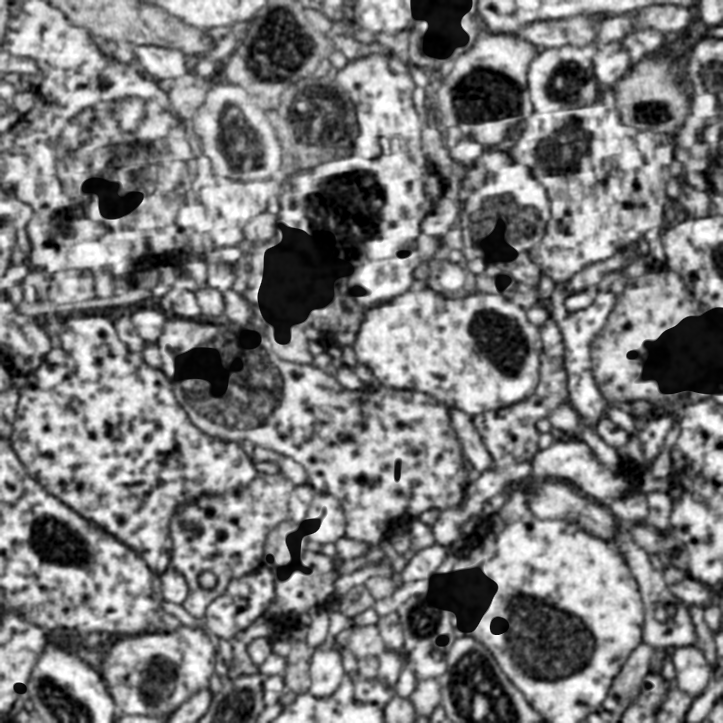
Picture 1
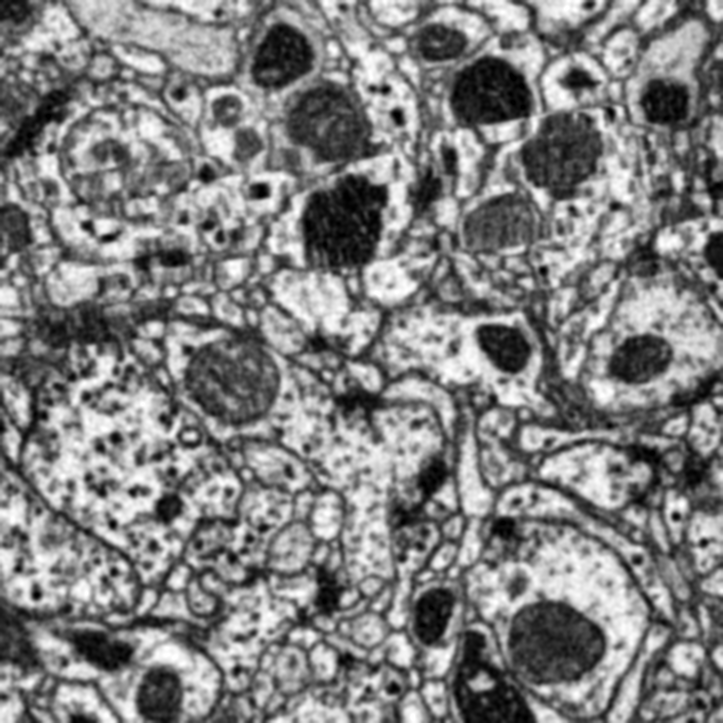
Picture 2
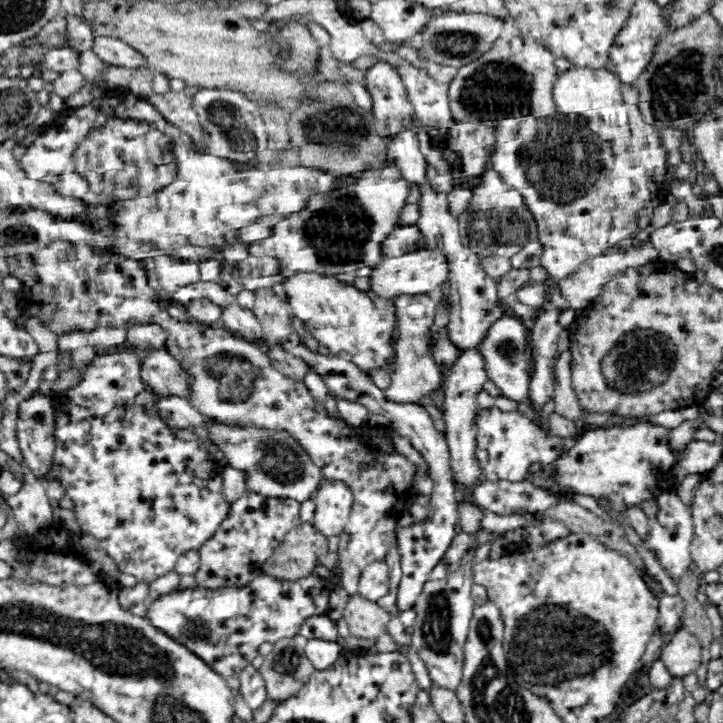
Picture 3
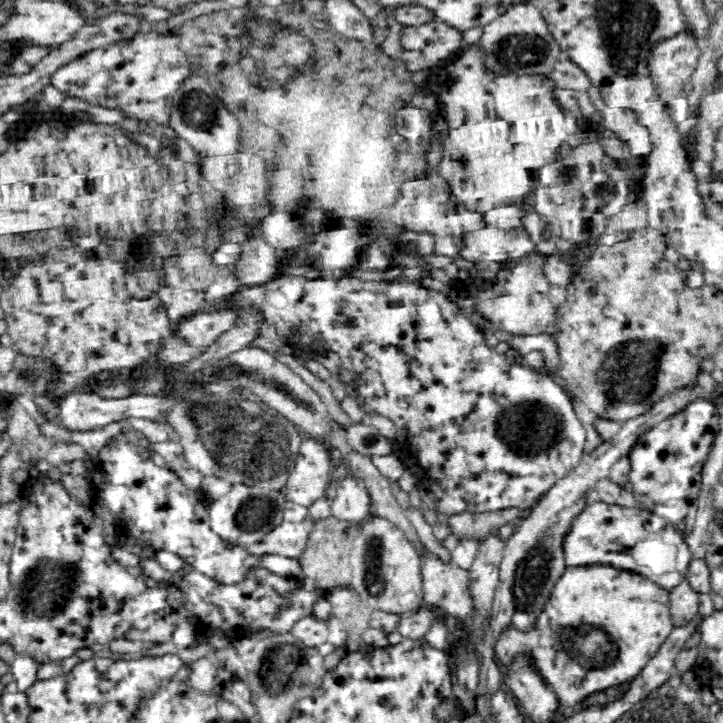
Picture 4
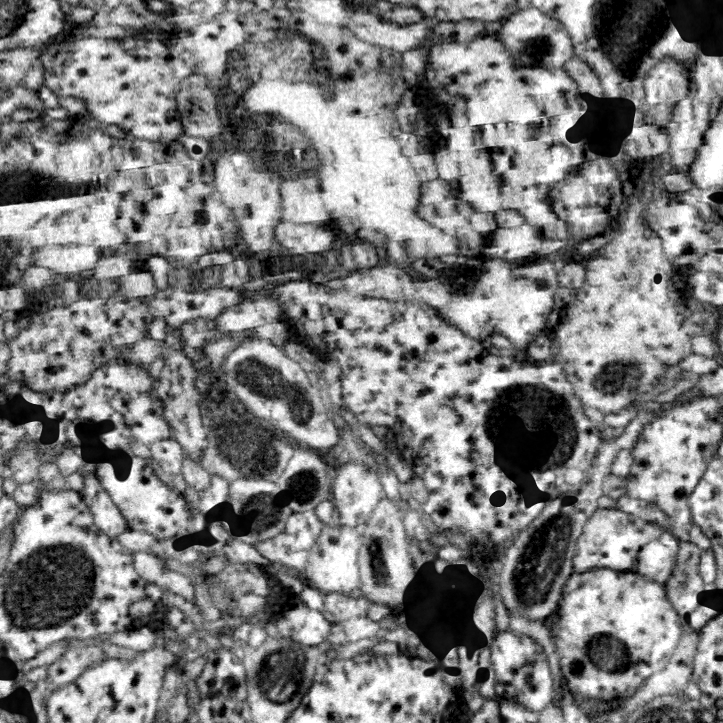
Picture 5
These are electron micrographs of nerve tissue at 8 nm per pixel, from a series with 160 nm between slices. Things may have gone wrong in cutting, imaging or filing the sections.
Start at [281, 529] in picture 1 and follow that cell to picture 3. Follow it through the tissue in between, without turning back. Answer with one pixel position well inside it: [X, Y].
[304, 548]

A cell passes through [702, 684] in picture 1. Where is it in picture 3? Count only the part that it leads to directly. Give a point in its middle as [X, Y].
[682, 656]

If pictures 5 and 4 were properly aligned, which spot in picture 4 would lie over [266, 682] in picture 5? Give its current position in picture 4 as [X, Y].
[266, 682]

